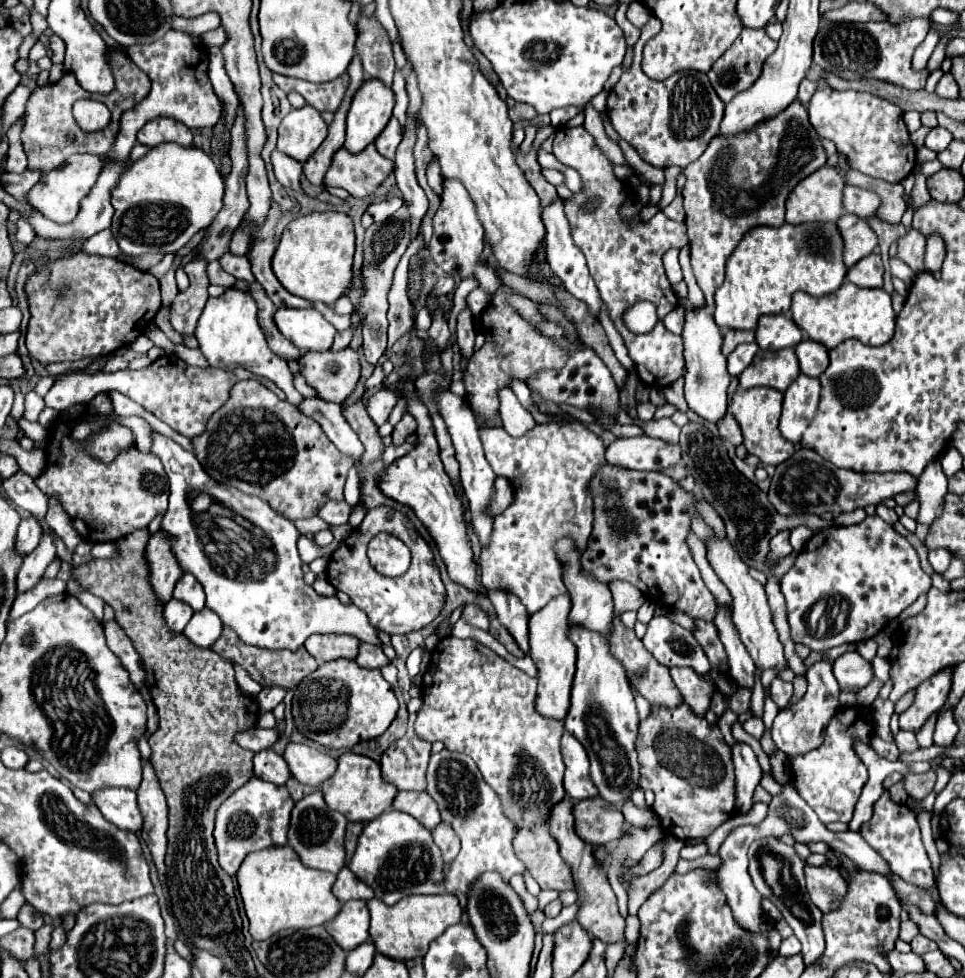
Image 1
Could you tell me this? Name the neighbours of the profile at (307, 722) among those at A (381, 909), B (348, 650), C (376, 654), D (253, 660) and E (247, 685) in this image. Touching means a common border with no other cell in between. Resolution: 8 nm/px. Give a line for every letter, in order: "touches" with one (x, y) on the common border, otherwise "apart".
A: apart
B: touches (338, 658)
C: touches (365, 667)
D: touches (307, 676)
E: apart

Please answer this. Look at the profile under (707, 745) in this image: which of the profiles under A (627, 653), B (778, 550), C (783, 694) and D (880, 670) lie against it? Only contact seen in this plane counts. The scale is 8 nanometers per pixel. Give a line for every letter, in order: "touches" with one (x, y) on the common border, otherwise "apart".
A: touches (666, 707)
B: apart
C: apart
D: apart

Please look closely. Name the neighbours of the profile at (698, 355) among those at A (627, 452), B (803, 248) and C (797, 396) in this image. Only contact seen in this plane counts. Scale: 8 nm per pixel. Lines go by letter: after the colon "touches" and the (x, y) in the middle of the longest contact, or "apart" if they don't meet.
A: apart
B: touches (716, 323)
C: apart

